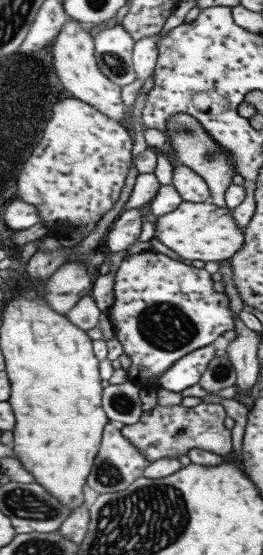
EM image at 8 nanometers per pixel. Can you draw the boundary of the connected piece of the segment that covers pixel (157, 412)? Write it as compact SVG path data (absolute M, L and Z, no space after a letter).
M203 403L194 407L159 406L155 405L148 411L143 411L136 423L120 425L120 433L138 451L145 455L149 463L163 457L176 458L177 455L186 454L189 449L198 448L224 457L232 451L231 430L224 428L225 411L222 404Z

